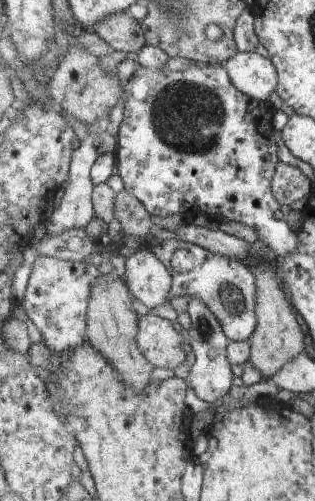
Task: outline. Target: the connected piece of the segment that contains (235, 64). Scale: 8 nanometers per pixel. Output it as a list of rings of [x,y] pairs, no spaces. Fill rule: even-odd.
[[[255,51],[237,53],[224,65],[236,89],[252,99],[268,101],[277,91],[280,77],[270,57],[262,57]]]

